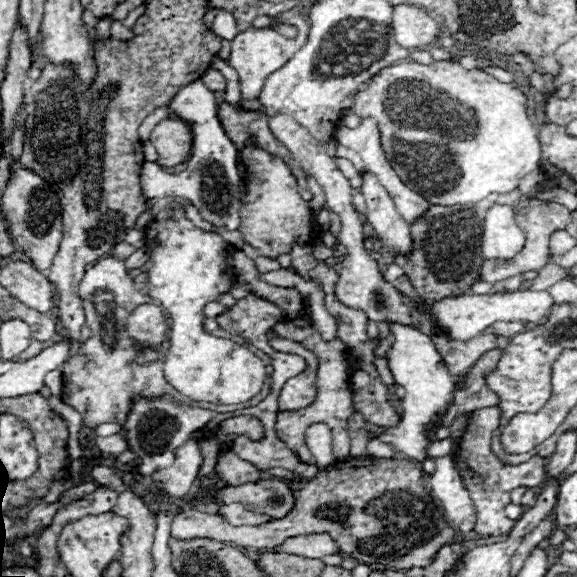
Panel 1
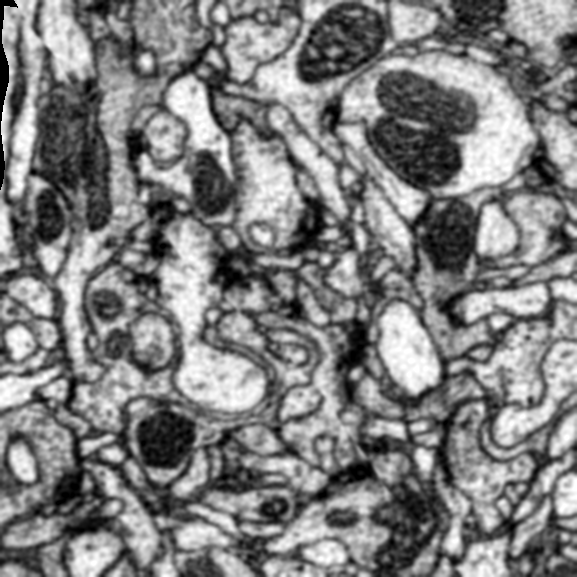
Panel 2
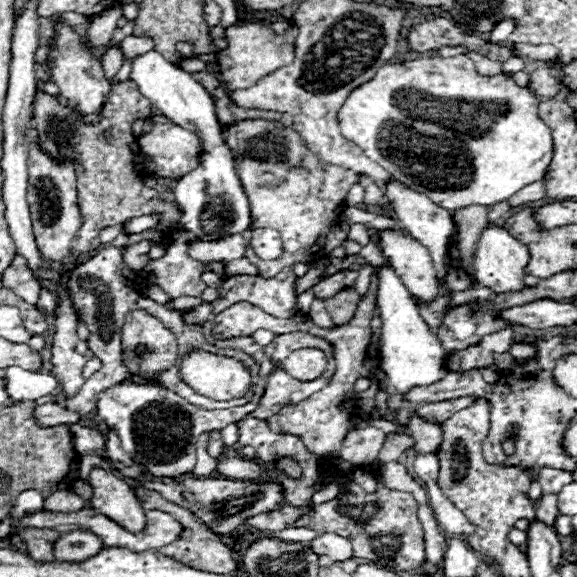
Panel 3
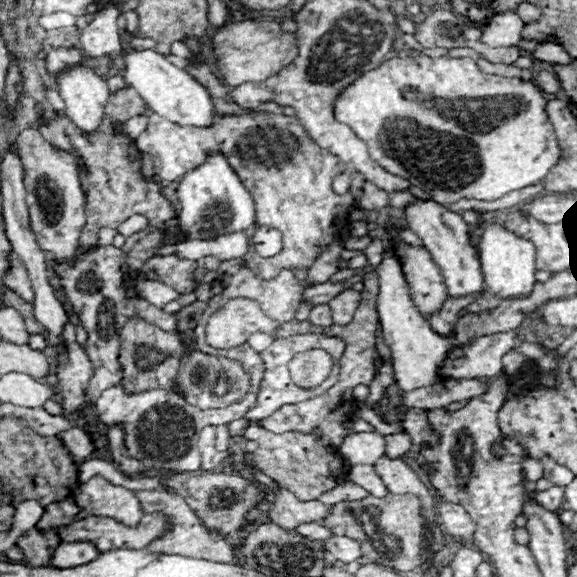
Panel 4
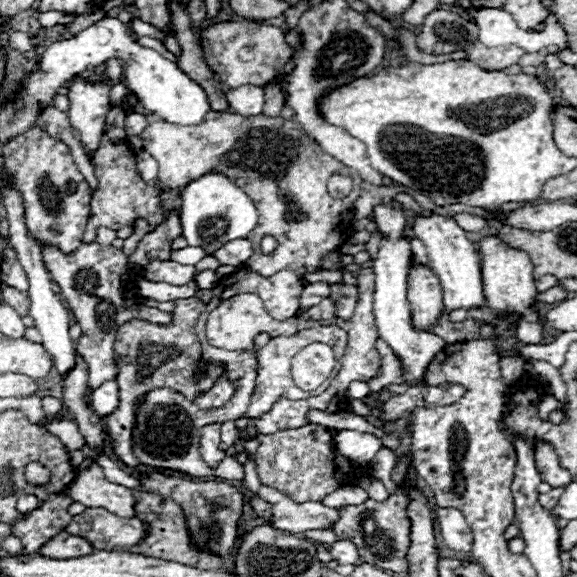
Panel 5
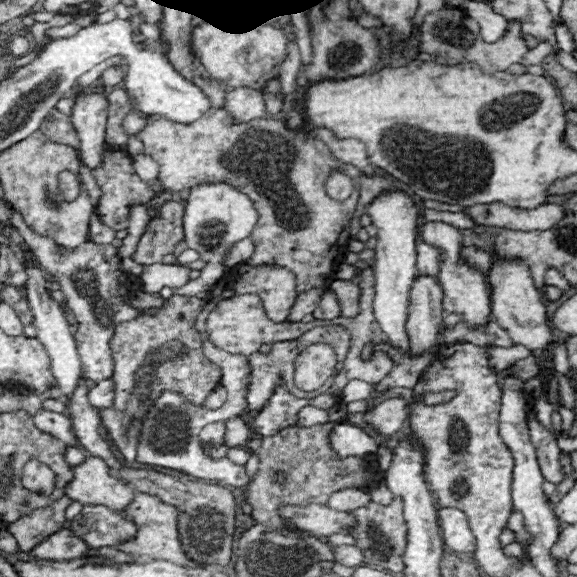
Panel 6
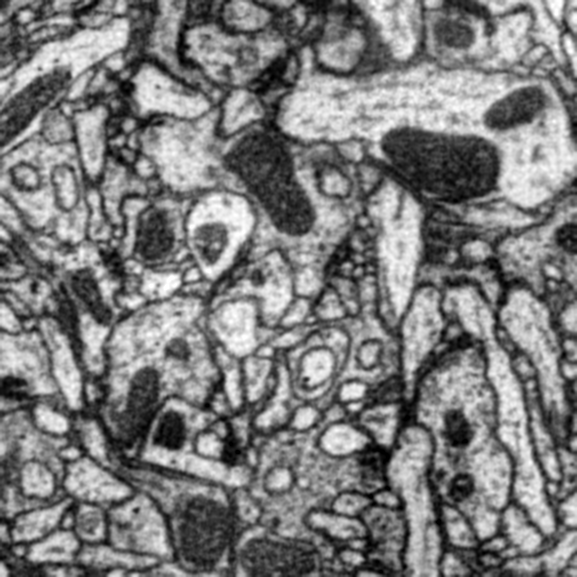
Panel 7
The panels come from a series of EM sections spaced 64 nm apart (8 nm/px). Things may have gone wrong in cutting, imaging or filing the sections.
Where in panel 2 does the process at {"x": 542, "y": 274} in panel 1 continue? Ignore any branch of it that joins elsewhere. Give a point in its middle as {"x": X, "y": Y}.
{"x": 572, "y": 263}

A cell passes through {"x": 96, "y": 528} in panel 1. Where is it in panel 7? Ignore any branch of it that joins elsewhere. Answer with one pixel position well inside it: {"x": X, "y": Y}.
{"x": 61, "y": 547}

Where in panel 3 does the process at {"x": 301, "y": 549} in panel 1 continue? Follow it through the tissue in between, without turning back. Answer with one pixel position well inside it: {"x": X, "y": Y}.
{"x": 339, "y": 549}

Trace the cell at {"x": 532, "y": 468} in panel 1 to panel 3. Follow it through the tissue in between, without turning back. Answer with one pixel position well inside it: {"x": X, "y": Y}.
{"x": 492, "y": 498}

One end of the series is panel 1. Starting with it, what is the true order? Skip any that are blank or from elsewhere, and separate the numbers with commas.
1, 2, 3, 4, 5, 6, 7

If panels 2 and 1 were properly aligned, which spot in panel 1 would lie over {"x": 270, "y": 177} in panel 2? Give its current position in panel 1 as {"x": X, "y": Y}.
{"x": 276, "y": 185}

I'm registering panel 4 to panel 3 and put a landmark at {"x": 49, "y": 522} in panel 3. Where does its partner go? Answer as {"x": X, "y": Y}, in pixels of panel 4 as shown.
{"x": 50, "y": 532}

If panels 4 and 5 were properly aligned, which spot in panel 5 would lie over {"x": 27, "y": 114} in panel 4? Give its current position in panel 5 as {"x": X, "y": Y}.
{"x": 30, "y": 112}

